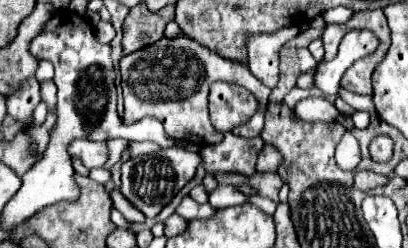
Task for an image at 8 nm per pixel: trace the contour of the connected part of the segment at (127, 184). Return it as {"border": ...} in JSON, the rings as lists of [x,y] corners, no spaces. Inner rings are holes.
{"border":[[[171,146],[153,154],[129,158],[121,164],[121,194],[147,218],[155,218],[171,202],[175,190],[179,192],[195,176],[197,166],[199,166],[199,154],[189,152],[183,146]],[[143,162],[145,162],[145,172],[143,172]]]}

